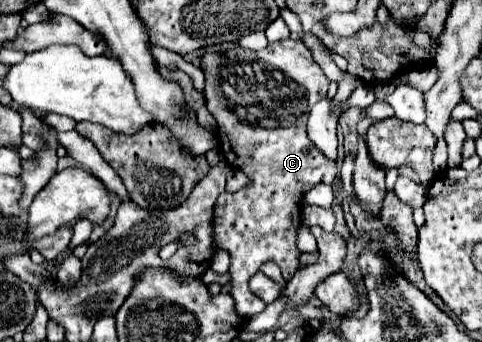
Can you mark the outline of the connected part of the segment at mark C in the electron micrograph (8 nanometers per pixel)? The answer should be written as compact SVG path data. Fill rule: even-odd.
M289 38L270 43L255 53L254 62L267 66L255 66L251 78L247 76L247 66L235 66L239 68L235 76L215 74L215 52L205 54L201 64L205 72L207 110L217 120L221 152L229 166L241 168L253 180L249 188L235 194L221 194L213 210L213 238L219 248L231 254L229 296L235 300L235 312L241 320L255 316L266 307L247 286L249 278L265 262L277 262L285 280L295 274L299 266L295 232L301 224L301 200L315 184L333 182L339 172L337 162L323 156L307 136L309 112L315 102L327 96L329 88L329 80L311 52L300 40ZM273 69L281 71L279 80L271 72ZM303 88L306 96L299 96Z

